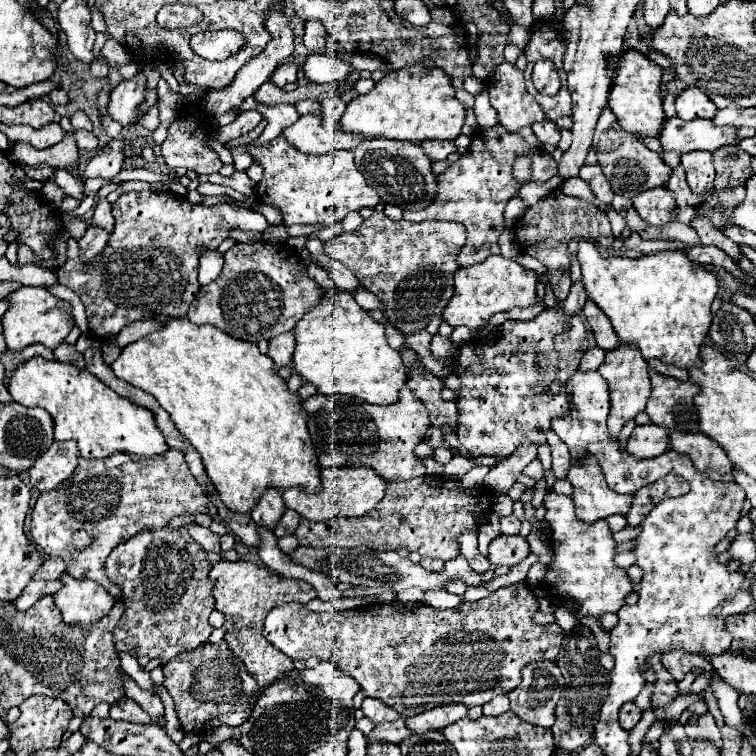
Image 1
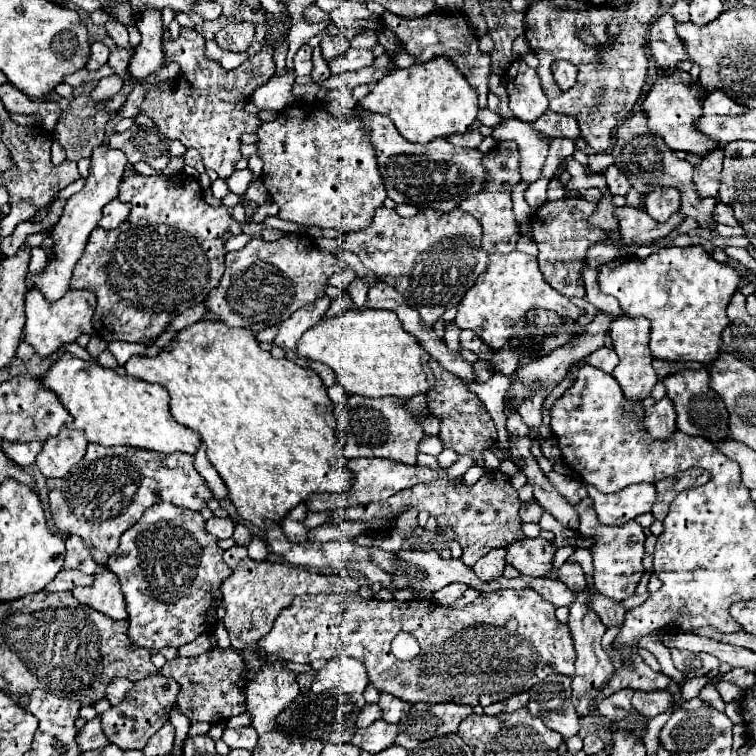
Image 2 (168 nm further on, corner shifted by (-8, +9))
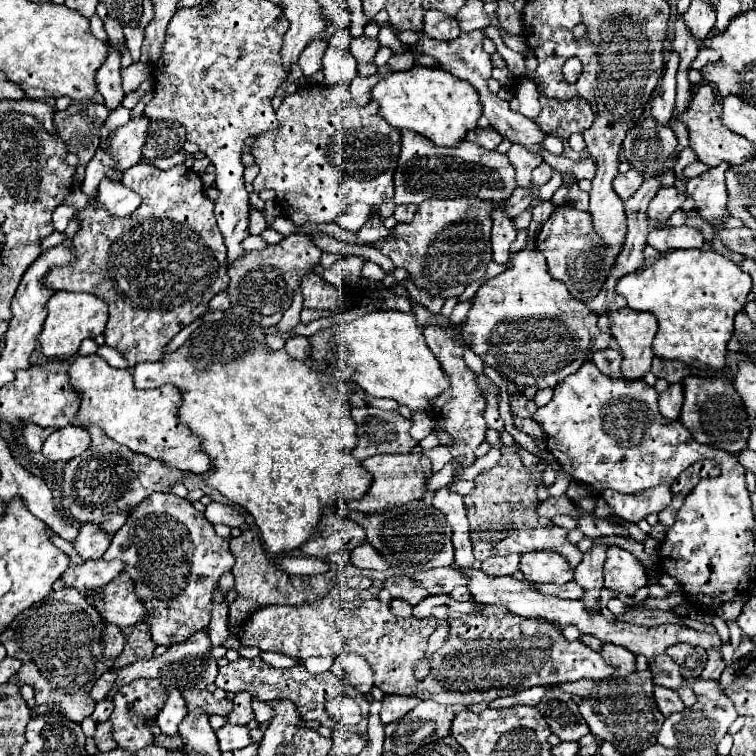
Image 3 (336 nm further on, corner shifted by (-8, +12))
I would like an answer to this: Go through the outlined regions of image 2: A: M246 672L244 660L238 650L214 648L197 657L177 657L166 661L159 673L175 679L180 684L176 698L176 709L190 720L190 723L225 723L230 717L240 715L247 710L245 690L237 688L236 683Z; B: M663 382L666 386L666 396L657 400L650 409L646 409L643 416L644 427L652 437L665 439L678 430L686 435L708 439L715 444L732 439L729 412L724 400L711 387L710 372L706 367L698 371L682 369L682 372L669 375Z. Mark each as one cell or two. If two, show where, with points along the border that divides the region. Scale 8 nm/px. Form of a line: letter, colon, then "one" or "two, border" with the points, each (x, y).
A: one
B: two, border (666, 396), (673, 405), (676, 414), (675, 427), (677, 429)

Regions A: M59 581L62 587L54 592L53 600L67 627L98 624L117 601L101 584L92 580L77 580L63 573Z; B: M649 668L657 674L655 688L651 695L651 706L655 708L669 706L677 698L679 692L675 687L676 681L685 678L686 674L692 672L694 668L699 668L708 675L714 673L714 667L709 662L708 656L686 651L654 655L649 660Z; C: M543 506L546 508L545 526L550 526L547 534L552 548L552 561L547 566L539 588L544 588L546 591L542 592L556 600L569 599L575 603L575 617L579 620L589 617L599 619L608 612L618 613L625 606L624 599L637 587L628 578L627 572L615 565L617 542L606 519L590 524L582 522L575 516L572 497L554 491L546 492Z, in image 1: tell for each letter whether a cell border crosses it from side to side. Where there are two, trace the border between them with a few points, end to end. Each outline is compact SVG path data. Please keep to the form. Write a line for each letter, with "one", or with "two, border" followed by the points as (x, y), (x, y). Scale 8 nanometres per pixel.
A: one
B: two, border (660, 654), (661, 666), (675, 682)
C: one

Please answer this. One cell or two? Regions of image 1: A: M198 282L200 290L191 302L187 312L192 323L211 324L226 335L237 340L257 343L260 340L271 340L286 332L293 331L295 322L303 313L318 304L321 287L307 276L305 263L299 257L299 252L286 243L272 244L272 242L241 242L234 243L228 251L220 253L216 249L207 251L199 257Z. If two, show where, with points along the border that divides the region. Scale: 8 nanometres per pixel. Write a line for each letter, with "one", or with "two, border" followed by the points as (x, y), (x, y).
A: two, border (223, 253), (219, 273), (210, 283), (201, 286)

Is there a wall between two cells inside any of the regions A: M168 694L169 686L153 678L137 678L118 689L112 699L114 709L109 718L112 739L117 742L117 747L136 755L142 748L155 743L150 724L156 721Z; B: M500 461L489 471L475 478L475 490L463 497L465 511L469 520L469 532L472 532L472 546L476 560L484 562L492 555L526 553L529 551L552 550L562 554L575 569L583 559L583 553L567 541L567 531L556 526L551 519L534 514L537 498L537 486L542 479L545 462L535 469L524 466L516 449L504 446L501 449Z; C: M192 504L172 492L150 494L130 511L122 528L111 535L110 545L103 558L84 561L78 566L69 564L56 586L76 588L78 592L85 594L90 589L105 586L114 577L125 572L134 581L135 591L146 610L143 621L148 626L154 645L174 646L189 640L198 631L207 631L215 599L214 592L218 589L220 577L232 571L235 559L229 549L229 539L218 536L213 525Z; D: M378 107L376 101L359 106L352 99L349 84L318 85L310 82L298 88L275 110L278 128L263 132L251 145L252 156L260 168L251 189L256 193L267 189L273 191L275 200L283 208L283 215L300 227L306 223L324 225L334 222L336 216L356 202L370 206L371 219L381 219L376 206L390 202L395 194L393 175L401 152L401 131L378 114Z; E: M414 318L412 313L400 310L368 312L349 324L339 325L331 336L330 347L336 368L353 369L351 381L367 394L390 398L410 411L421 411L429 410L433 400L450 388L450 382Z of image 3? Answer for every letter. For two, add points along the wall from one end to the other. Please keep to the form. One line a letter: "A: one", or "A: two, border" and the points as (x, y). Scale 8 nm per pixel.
A: one
B: one
C: two, border (102, 558), (119, 560), (123, 566), (123, 571)
D: one
E: one

